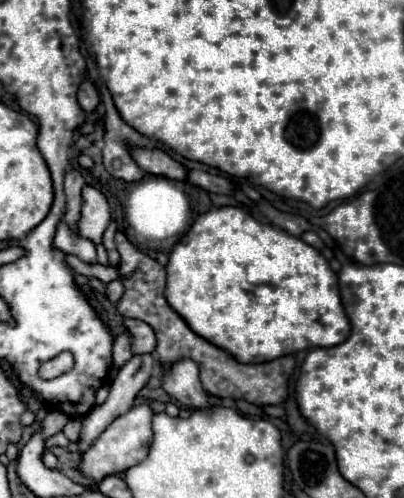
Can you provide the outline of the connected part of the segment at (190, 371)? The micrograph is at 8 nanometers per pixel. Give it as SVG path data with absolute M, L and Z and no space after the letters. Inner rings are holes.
M178 359L168 367L162 365L162 389L184 407L208 407L208 395L202 389L198 365L192 359Z

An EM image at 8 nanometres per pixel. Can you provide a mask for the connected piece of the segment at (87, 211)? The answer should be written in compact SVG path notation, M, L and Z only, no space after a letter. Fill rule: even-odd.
M84 185L78 233L94 243L100 243L108 223L110 223L110 205L106 197L94 185Z

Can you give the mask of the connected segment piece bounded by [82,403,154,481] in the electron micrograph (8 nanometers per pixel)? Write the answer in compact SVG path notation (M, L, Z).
M142 403L142 405L132 407L128 413L124 413L116 421L112 421L108 425L108 429L92 443L92 447L86 453L82 453L82 473L90 479L100 481L108 475L122 473L122 471L138 465L142 459L146 459L150 441L154 435L152 433L152 417L154 417L152 407Z

